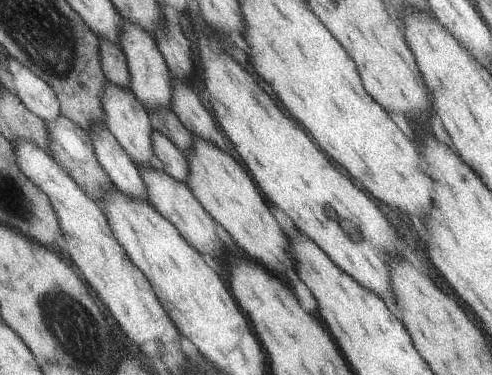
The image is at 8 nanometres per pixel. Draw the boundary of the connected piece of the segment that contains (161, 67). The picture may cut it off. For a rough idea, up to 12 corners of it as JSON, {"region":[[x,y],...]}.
{"region":[[122,20],[133,94],[147,112],[170,109],[171,76],[156,38]]}

